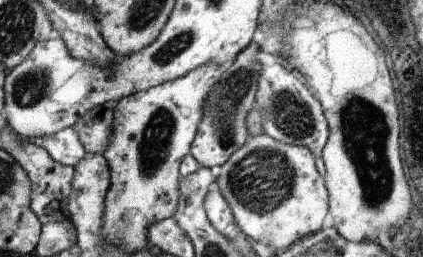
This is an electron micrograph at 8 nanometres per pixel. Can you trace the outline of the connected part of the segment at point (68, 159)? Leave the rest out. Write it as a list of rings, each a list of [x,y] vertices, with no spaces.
[[[73,127],[66,128],[54,136],[18,137],[20,137],[20,142],[23,146],[34,144],[37,147],[44,148],[52,156],[54,161],[65,166],[72,166],[73,168],[87,154],[81,139],[73,130]]]

